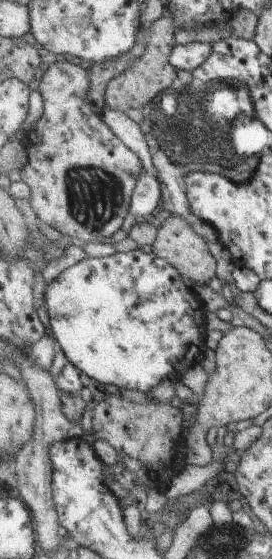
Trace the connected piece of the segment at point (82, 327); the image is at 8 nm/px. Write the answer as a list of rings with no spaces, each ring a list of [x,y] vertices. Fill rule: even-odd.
[[[142,249],[128,253],[115,253],[112,256],[93,259],[87,257],[86,259],[76,263],[72,267],[66,268],[59,274],[45,291],[45,303],[47,304],[47,312],[51,319],[51,328],[54,339],[60,345],[67,360],[71,362],[80,372],[86,376],[94,379],[94,381],[102,384],[108,390],[127,389],[136,390],[139,392],[148,392],[152,387],[162,383],[164,379],[176,381],[190,367],[202,364],[206,357],[208,347],[206,338],[208,330],[206,328],[206,306],[194,294],[193,290],[185,283],[184,276],[172,266],[166,259],[159,257],[154,251],[151,253],[144,253]]]

